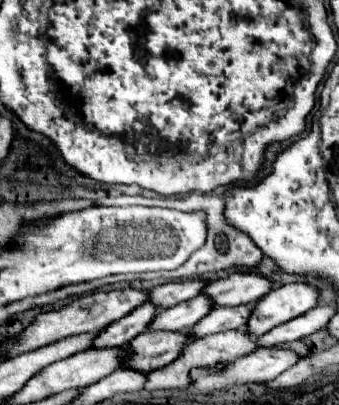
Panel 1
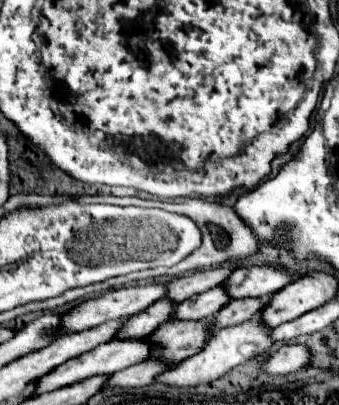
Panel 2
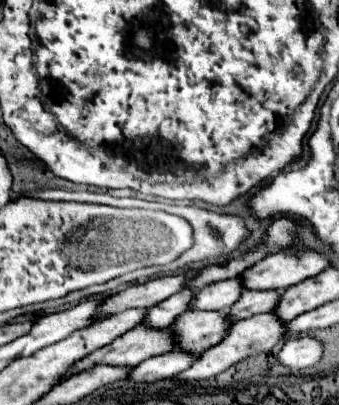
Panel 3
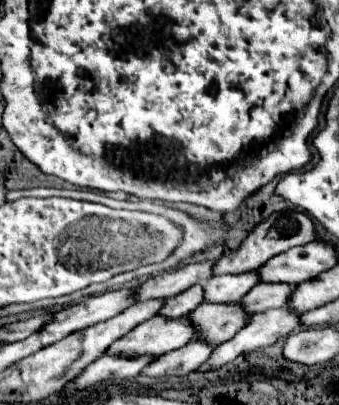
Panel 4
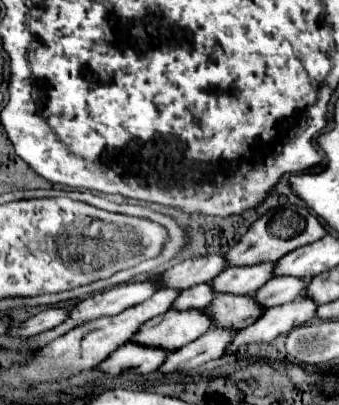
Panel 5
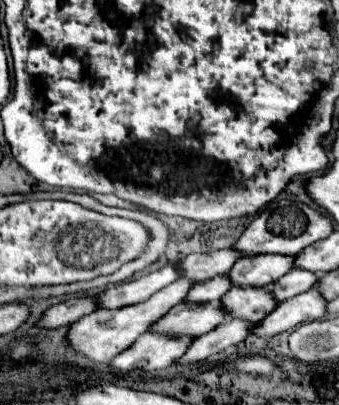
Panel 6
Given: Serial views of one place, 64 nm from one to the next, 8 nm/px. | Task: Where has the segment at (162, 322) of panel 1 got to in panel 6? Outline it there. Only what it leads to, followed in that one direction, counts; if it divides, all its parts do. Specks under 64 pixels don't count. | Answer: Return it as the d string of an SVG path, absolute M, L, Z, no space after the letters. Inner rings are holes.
M250 256L240 258L230 270L230 280L234 286L268 286L274 284L280 276L288 274L294 268L296 256Z

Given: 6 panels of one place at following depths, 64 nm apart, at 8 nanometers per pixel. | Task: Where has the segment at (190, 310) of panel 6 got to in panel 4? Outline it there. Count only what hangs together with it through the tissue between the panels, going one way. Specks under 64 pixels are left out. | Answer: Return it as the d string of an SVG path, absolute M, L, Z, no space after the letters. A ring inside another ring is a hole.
M154 316L154 318L146 320L144 324L136 326L124 338L116 340L108 348L106 354L162 356L166 352L182 348L184 344L188 344L196 336L198 336L198 330L188 320L188 316L186 318L172 318L172 320L168 320L164 316Z

